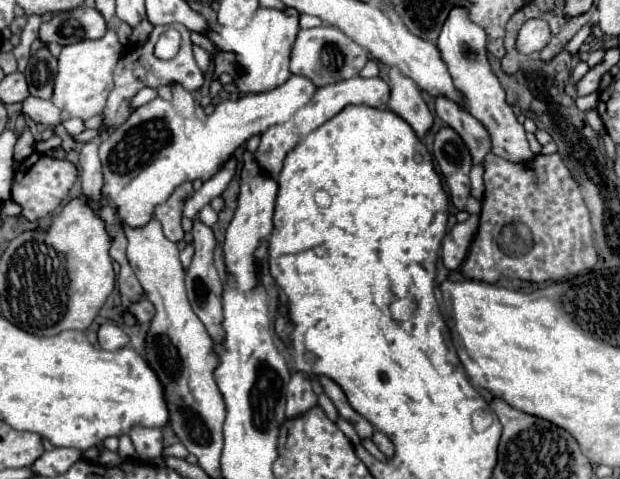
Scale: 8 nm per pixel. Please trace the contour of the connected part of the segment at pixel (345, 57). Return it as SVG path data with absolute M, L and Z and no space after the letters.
M334 26L300 30L290 54L290 72L310 78L316 86L328 86L356 76L368 62L368 52Z

